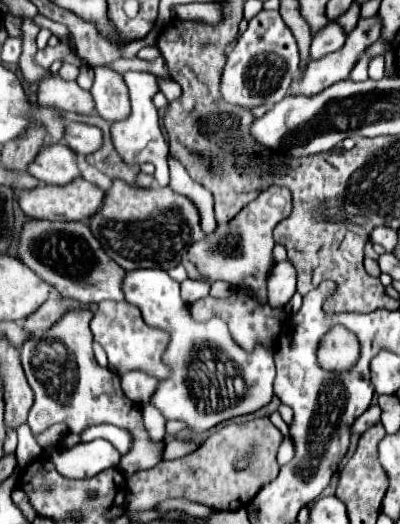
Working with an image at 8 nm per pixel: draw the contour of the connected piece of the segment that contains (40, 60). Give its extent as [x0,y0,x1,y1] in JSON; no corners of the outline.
[34,43,70,69]

